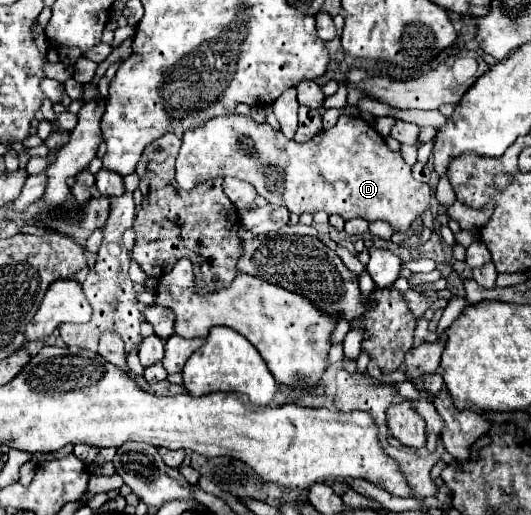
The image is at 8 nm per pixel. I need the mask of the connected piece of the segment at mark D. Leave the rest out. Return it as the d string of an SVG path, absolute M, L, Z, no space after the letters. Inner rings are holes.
M224 115L214 117L206 125L190 129L182 137L182 149L176 159L176 181L182 189L192 189L210 177L236 177L248 181L256 187L258 195L266 201L284 205L290 213L316 213L324 211L328 215L340 215L344 221L350 219L366 219L370 221L386 221L394 231L404 233L410 225L420 219L432 201L432 189L428 183L416 181L412 177L410 165L404 163L400 153L390 151L384 143L384 137L378 131L362 121L362 117L342 115L338 123L318 133L306 143L296 143L288 139L280 129L272 129L268 123L256 123L250 115Z

